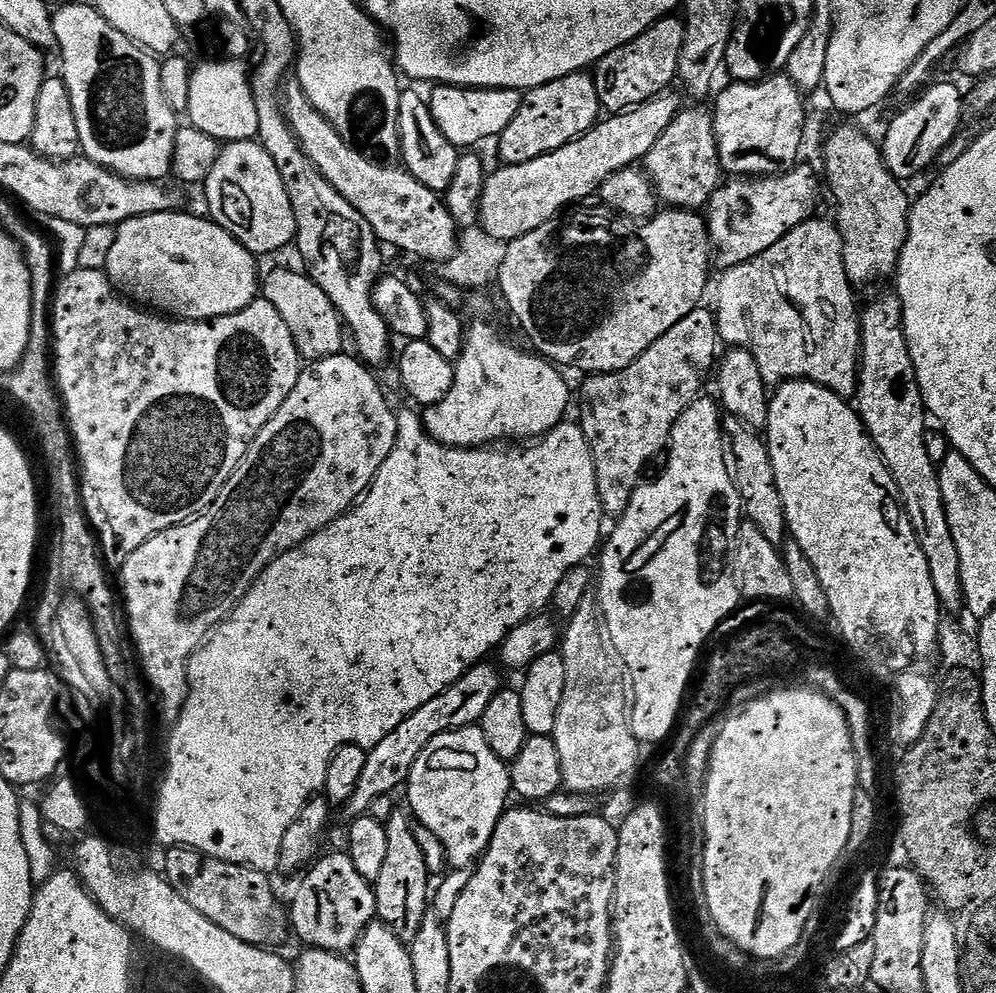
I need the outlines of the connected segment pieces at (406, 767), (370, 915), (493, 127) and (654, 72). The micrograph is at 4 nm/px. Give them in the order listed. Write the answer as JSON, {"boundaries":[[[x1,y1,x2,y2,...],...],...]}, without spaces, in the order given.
{"boundaries":[[[492,662,475,664,470,671,462,674,462,678,458,678,458,682,438,694,438,698,430,698,430,702,426,702,422,710,414,710,410,718,394,726,394,730,390,730,390,734,386,734,386,738,382,738,378,746,367,749,366,767,362,770,362,778,358,778,358,788,342,808,348,818,365,815,374,798,392,796,395,788,403,789,408,783,408,775,418,754,422,754,422,750,426,750,426,746,430,746,430,742,438,738,438,734,479,725,486,706,490,706,490,702,494,702,496,695,502,691,501,669,495,663,488,663]],[[347,851,333,856,321,855,303,873,296,897,290,904,290,928,298,939,312,950,348,954,355,949,365,928,376,916,375,887,362,874,358,874]],[[435,85,428,96,431,116,446,140,458,150,470,150,492,138,497,139,514,120,523,95,505,88,460,88]],[[679,15,664,17,626,46,606,54,594,68,600,107,605,113,619,114,667,93,678,76,678,62,684,41,684,21]]]}

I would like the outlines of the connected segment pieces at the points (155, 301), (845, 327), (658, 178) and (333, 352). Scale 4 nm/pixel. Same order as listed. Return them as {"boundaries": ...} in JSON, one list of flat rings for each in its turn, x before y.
{"boundaries":[[[186,213,150,214,119,225,106,265,111,287,157,313,182,320,213,320,242,310,258,296,257,257,211,219]],[[813,218,808,220,804,224,800,224,794,230,790,230,790,234,786,234,778,242,774,242,774,246,770,246,770,250,766,250,762,254,758,254,752,260,747,260,742,262,738,266,727,269,723,273,724,277,720,280,720,285,716,288,716,308,714,307,714,315,716,317,716,331,718,333,719,339,724,340,728,343,728,346,735,346,737,348,744,348,752,357,754,362,758,362,758,370,762,370,762,378,769,386,779,386,784,383,786,380,809,380,815,384,821,384,824,388,828,388,834,394,845,398,855,397,856,394,856,381,860,375,860,318,861,313,858,311,858,304,856,308,856,296,854,293,854,285,848,280,848,275,846,274,846,266,844,265,844,243,840,237,840,231,837,230,835,223,831,219,828,220,819,220,819,218]],[[700,106,692,107,696,108,689,112,688,109,682,110,676,116,666,134,662,134,662,138,658,138,654,144,654,150,650,150,650,154,642,161,655,195,663,203,665,200,668,203,665,205,672,210,703,209,722,183,720,147,716,141,713,113,703,112]],[[272,268,269,270,268,273,263,273,262,276,262,296,263,299,268,300,273,306,274,310,278,310,278,314,282,314,282,322,286,322,286,326,290,326,290,334,294,338,294,342,296,343,296,348,299,350,301,357,305,361,311,362,314,360,322,360,326,358,327,356,339,356,341,355,342,349,340,348,344,344,346,344,346,329,344,326,344,321,341,320,340,315,338,314,338,310,334,306,334,302,330,302,330,298,326,294,326,290,322,290,322,286,318,286,317,284,312,281,311,276,305,274,303,271,295,272,292,268]]]}

